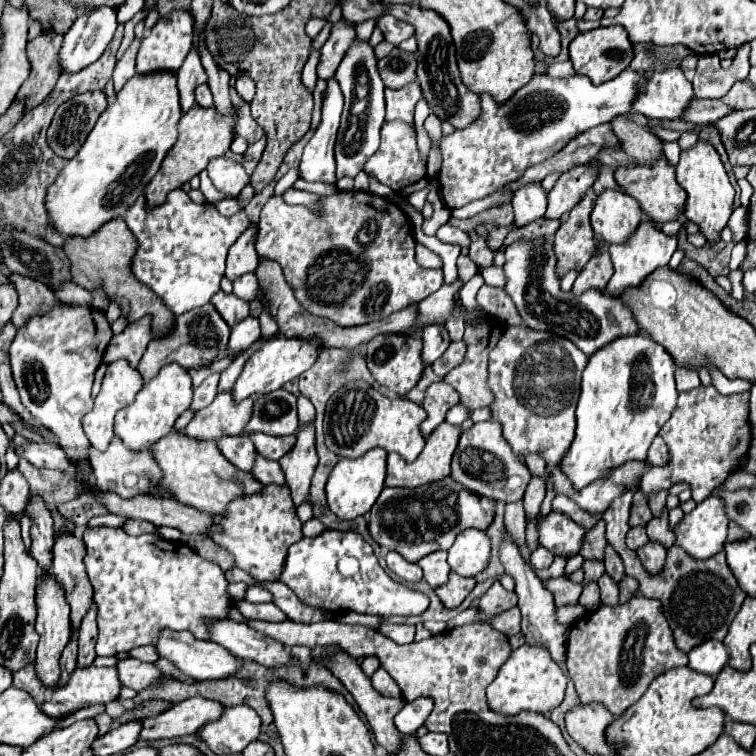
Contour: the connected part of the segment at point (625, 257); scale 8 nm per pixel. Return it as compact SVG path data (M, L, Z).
M642 218L638 228L630 234L630 238L624 244L610 246L614 274L612 274L612 278L608 282L608 288L606 288L608 294L620 296L624 288L640 284L644 280L644 276L648 276L648 272L652 272L652 270L656 270L660 266L666 266L676 248L678 248L678 234L666 236L662 232L662 228L652 218Z

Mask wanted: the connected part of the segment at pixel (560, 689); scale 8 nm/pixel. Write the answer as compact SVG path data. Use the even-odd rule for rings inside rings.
M522 644L520 648L512 650L508 662L498 670L498 676L488 686L486 696L488 696L488 704L496 712L516 714L520 710L530 710L530 712L548 714L552 708L556 708L562 702L564 690L566 690L564 674L560 666L552 660L548 648Z

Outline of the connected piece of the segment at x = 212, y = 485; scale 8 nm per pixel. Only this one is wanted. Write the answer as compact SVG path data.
M172 428L170 434L164 436L164 440L152 444L150 452L162 470L160 488L166 490L174 500L214 516L224 512L228 500L242 494L258 492L262 488L250 472L240 472L236 466L228 464L228 460L224 460L212 440L194 440L184 432Z

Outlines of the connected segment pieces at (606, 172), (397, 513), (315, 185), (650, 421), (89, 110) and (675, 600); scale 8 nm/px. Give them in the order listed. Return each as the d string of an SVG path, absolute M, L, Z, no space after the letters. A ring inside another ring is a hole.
M600 166L600 176L594 184L594 192L602 192L604 188L616 188L620 190L620 186L616 184L614 176L612 176L612 168L606 168L606 166Z
M444 478L418 488L384 488L370 510L370 534L386 550L398 552L408 562L418 562L422 556L448 550L456 534L466 528L486 530L494 518L494 502L460 488L452 478Z
M296 180L294 188L302 188L302 190L308 190L308 192L314 192L314 194L332 194L332 192L338 192L336 186L322 184L322 182L306 182L306 180Z
M644 332L618 336L590 356L576 408L576 438L560 464L574 488L584 488L628 460L646 460L646 450L676 408L674 372L678 368L696 371L703 386L712 383L707 369L676 364L672 354Z
M102 90L84 92L64 102L48 128L48 144L62 158L74 158L106 110L106 94Z
M628 491L622 498L616 498L610 508L604 512L606 522L606 538L614 546L614 550L620 554L626 566L626 574L634 576L640 584L640 594L648 598L658 598L662 602L664 614L674 630L674 640L682 652L690 652L696 644L702 644L706 640L724 640L730 622L734 620L736 612L740 610L740 604L744 602L746 594L738 586L734 574L730 572L726 564L726 554L720 552L708 560L690 560L690 556L684 556L680 548L672 546L668 548L666 564L660 574L650 574L634 550L630 550L624 544L626 532L630 529L628 524L630 507L632 507L634 492Z

